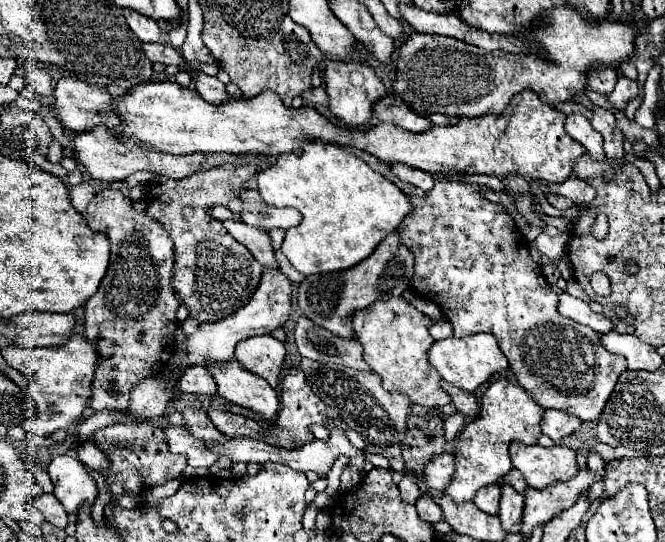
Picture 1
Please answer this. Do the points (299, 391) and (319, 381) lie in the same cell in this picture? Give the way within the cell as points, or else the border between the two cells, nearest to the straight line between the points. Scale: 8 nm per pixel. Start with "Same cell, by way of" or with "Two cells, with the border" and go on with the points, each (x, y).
Two cells, with the border (299, 367), (304, 372), (310, 389), (326, 405), (332, 407), (338, 415), (342, 416), (343, 423)

